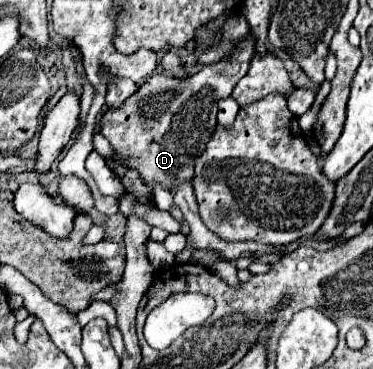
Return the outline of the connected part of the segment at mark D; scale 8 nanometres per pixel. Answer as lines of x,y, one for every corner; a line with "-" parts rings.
249,36
219,66
205,66
187,78
153,74
121,106
107,108
99,120
99,132
111,142
117,162
133,168
151,192
155,184
171,188
191,182
195,162
217,128
217,102
229,98
235,84
247,74
253,50
255,38

